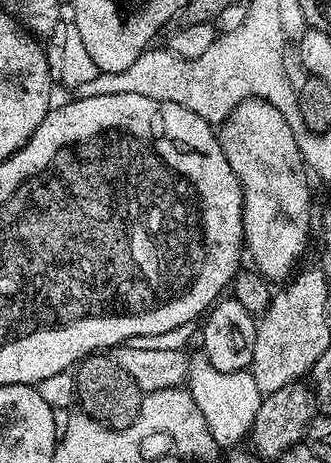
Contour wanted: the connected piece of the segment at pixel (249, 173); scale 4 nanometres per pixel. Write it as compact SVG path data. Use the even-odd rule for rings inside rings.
M247 101L237 106L229 118L218 125L219 145L229 158L229 166L239 179L243 191L243 243L246 255L251 255L254 271L268 282L283 282L296 271L295 263L307 246L311 234L311 188L307 185L308 169L303 163L303 155L289 130L289 122L266 101Z

